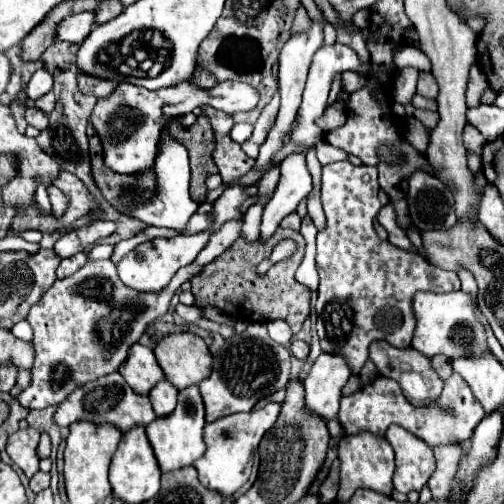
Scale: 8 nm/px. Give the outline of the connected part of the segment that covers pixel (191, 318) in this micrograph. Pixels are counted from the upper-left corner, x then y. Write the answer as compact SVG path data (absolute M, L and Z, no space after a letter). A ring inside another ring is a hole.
M182 303L176 307L176 313L178 313L186 323L198 323L198 319L204 317L198 307L194 307L194 305L192 305L192 307L186 307L186 305L182 305Z

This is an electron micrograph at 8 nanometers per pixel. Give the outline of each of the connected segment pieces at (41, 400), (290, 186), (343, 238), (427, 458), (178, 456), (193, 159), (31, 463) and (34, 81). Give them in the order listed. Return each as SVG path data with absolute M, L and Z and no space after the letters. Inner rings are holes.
M226 223L220 231L216 231L208 245L200 251L200 255L186 267L182 267L170 281L168 287L164 287L158 293L142 293L136 289L130 289L126 285L122 285L118 273L116 273L116 265L112 261L88 261L82 269L78 269L74 275L66 277L66 279L56 279L54 285L40 297L40 301L36 305L32 305L26 321L30 323L32 331L34 331L34 349L36 349L36 361L34 361L34 369L32 369L32 383L28 389L24 389L18 395L18 401L26 407L26 409L44 409L50 405L60 405L74 389L82 387L88 381L94 381L98 377L104 377L108 373L118 371L120 363L126 359L128 349L132 347L132 343L136 343L140 339L140 335L144 333L144 329L160 319L162 315L168 313L170 307L170 299L174 295L174 291L184 283L184 275L192 277L196 275L206 263L210 263L214 257L218 257L226 247L230 247L236 237L240 235L240 227L242 223ZM132 309L132 317L130 321L106 321L110 319L110 315L114 311L126 311ZM104 325L110 325L110 333L104 333Z
M294 151L284 161L280 161L280 181L272 199L264 209L260 237L268 239L280 225L282 217L296 211L298 203L310 191L312 191L312 175L304 163L304 151Z
M350 161L330 163L322 171L322 207L326 213L326 229L318 233L316 245L316 267L320 273L317 290L316 330L320 337L320 347L324 353L336 353L348 361L350 373L358 375L368 359L368 345L374 339L390 339L396 347L410 347L414 331L414 309L412 297L418 291L448 293L460 289L460 279L456 273L434 267L416 251L404 251L388 241L378 239L374 231L374 219L382 207L378 199L378 173L368 165L352 165Z
M392 425L386 431L386 439L396 453L394 489L400 493L420 491L436 471L434 449L400 425Z
M192 385L192 387L178 393L178 405L168 417L158 417L158 419L152 421L152 425L146 427L148 441L154 449L154 455L158 459L158 465L160 465L162 473L170 473L170 471L188 467L204 455L204 451L206 451L204 439L202 439L204 425L206 425L206 421L204 421L204 403L202 403L198 387Z
M198 115L196 123L190 127L178 127L178 121L170 121L170 133L184 141L188 153L190 153L190 167L192 167L192 181L190 181L190 195L196 203L202 203L206 199L206 185L204 179L210 173L216 173L216 165L212 161L214 151L214 133L212 125L208 125L208 117Z
M28 427L14 433L6 445L10 459L26 473L26 477L32 477L38 471L38 455L36 455L38 439L40 439L40 431Z
M38 69L38 71L32 75L32 79L30 79L28 87L26 87L26 93L28 93L28 97L34 101L34 99L46 95L50 89L52 89L52 75L50 75L46 69Z

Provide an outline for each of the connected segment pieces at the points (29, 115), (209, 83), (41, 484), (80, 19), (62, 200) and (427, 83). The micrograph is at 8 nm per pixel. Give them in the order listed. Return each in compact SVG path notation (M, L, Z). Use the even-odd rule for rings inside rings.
M32 105L32 107L28 107L24 115L26 115L28 125L34 125L34 127L36 127L36 129L40 129L40 131L48 127L48 117L46 117L40 109L36 109L34 105Z
M196 69L196 75L194 75L190 81L202 89L211 89L218 83L212 75L208 75L208 73L206 73L206 71L202 71L202 69Z
M38 471L32 479L30 479L30 489L34 493L40 493L42 489L46 489L50 485L50 473L44 473L44 471Z
M92 11L92 13L76 13L76 15L66 17L58 25L58 39L72 41L72 43L84 41L84 37L88 37L88 33L94 27L94 15L96 15L96 11Z
M54 185L48 189L48 195L50 195L54 217L62 217L66 213L66 209L68 209L68 197L60 189L56 189Z
M420 73L416 93L422 95L422 97L428 97L428 99L436 99L438 85L436 85L436 79L432 77L432 73Z

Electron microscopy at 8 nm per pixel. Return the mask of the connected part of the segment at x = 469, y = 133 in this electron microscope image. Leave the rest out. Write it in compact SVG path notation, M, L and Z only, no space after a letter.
M468 123L468 125L464 127L464 145L466 145L466 149L468 149L468 151L474 151L476 155L480 155L484 143L486 143L486 139L482 137L482 133L480 133L474 125Z

